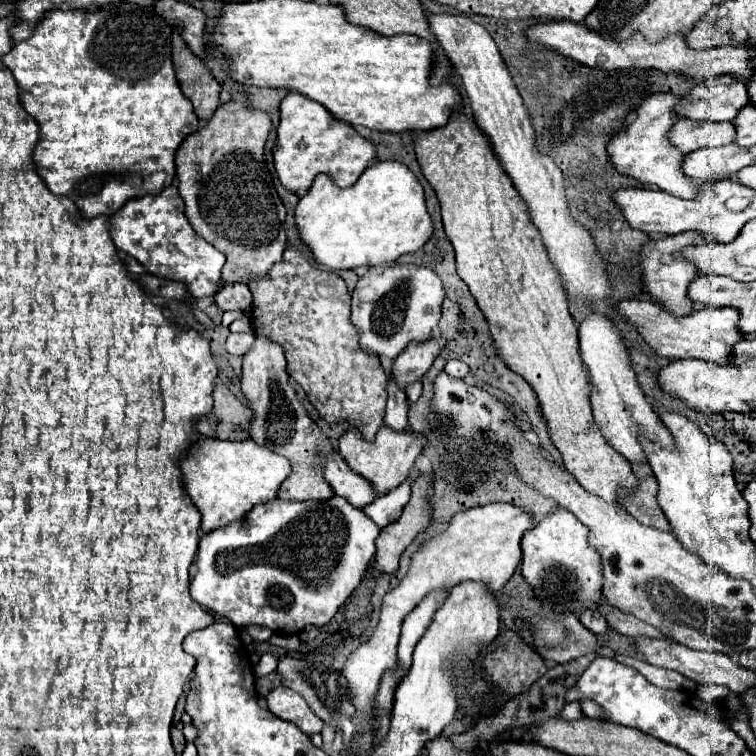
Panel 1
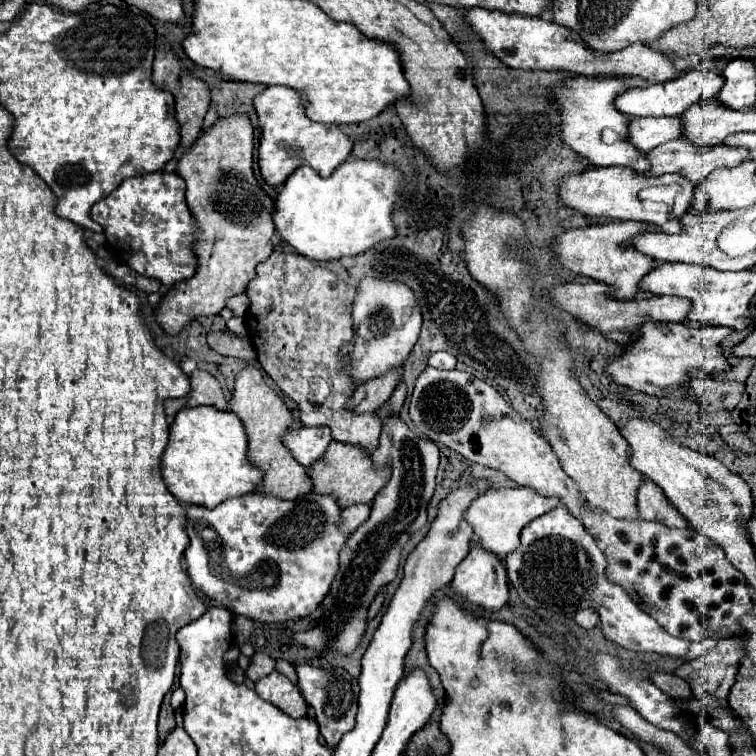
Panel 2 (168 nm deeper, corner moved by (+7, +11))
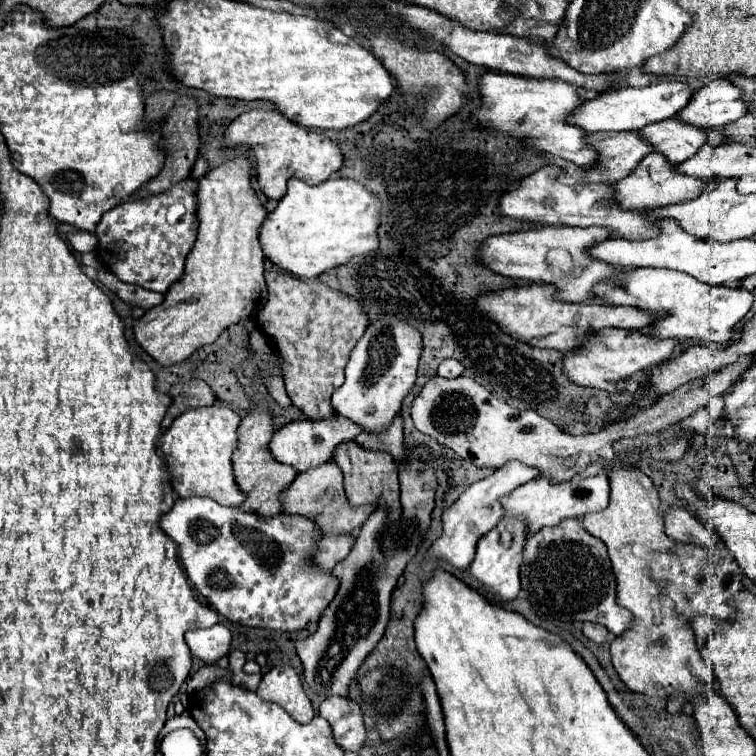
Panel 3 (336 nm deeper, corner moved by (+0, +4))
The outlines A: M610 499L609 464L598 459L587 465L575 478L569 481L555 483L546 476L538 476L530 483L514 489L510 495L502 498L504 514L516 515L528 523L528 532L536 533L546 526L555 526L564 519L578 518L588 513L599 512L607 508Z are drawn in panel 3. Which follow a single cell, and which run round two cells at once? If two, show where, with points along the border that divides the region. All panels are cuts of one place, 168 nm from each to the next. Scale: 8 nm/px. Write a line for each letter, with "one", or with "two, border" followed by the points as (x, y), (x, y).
A: one

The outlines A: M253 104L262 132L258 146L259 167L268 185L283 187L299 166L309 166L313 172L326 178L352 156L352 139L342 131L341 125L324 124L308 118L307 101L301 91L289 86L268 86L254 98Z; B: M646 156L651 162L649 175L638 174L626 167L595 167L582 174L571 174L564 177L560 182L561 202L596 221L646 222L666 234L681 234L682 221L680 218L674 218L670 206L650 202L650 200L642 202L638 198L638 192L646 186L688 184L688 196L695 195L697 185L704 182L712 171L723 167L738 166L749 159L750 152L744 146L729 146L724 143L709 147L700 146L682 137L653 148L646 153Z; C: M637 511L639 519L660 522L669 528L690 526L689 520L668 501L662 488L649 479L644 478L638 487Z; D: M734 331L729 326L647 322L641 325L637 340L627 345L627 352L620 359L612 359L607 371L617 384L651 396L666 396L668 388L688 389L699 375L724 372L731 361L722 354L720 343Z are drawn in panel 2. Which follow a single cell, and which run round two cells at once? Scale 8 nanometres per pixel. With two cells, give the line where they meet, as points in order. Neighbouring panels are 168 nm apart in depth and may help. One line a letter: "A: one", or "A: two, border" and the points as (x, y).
A: one
B: two, border (648, 175), (660, 175), (668, 172), (679, 173), (697, 184)
C: one
D: one

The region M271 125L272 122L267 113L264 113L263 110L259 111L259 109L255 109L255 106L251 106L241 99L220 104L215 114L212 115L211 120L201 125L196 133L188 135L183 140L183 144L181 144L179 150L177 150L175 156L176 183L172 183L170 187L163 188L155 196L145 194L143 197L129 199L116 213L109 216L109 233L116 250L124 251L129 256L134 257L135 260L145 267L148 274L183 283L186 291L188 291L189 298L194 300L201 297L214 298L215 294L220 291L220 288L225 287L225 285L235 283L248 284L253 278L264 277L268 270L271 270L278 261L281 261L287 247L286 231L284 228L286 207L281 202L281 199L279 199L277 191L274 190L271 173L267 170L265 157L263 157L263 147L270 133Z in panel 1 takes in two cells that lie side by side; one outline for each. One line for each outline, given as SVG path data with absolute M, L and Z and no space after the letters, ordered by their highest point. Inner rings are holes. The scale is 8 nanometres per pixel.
M241 99L231 100L228 101L228 103L220 104L208 123L201 125L196 133L188 135L188 137L183 140L183 144L181 144L175 156L175 181L178 186L178 191L183 198L183 202L185 203L185 216L187 217L187 220L189 220L189 224L193 226L194 231L196 231L201 238L205 239L210 245L215 246L220 253L225 255L226 262L221 271L221 287L235 283L248 284L253 278L264 277L268 270L271 270L278 261L281 261L287 247L286 231L284 228L286 207L283 205L283 202L281 202L281 199L279 199L277 191L274 190L271 173L267 170L267 167L265 166L265 157L263 157L263 147L267 141L267 136L270 133L271 125L272 122L269 115L264 113L263 110L259 111L259 109L255 109L255 106L251 106Z
M177 183L163 188L155 196L145 194L126 201L109 216L109 233L116 250L134 257L148 274L183 283L189 298L214 298L220 291L225 255L201 238L189 224Z

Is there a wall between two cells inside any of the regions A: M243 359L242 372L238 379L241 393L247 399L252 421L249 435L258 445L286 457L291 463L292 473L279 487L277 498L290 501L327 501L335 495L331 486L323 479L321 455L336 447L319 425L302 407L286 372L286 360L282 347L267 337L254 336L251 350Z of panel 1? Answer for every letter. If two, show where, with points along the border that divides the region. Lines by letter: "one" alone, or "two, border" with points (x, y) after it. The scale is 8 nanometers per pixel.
A: one

